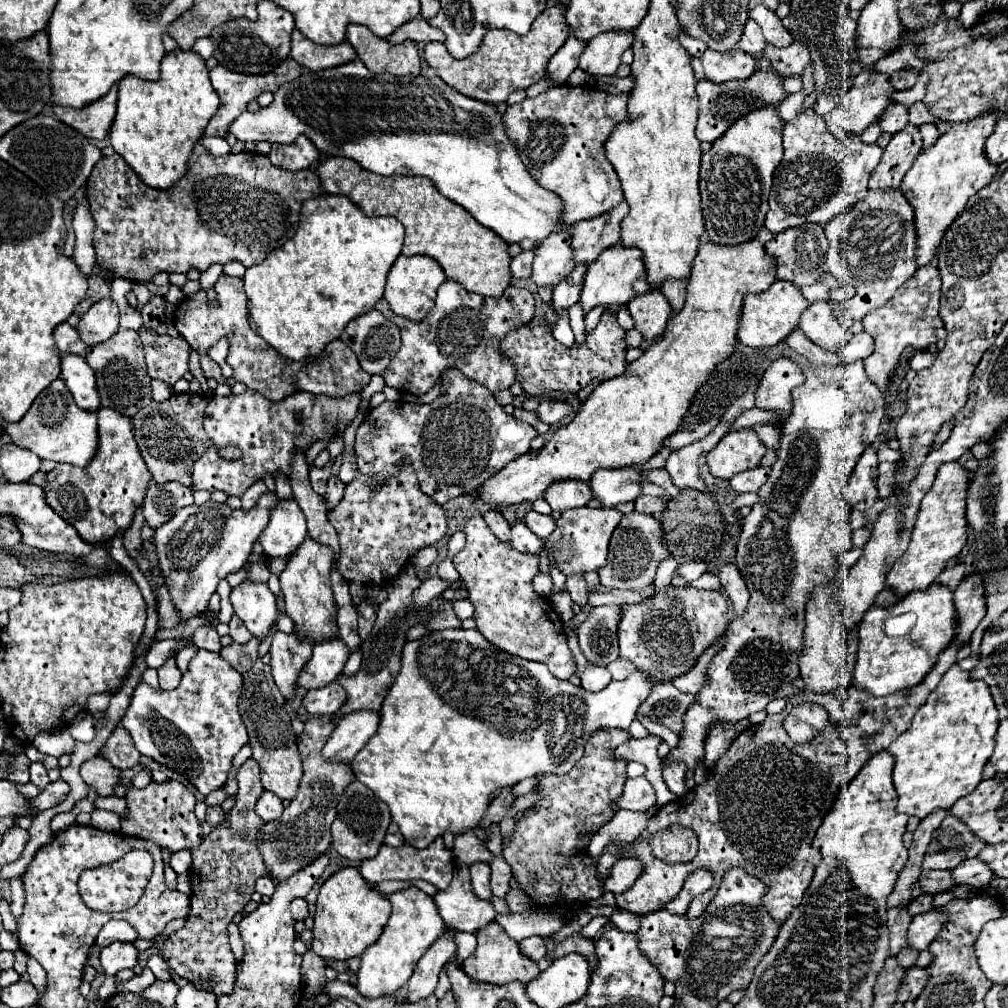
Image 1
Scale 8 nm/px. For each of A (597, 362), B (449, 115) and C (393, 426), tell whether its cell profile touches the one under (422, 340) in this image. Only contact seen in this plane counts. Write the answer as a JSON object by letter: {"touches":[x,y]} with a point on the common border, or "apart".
{"A":{"touches":[503,355]},"B":"apart","C":{"touches":[467,377]}}

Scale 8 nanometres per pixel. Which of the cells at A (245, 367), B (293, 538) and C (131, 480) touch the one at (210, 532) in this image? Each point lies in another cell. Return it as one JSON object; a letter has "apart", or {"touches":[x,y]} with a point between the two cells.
{"A":"apart","B":{"touches":[268,519]},"C":"apart"}

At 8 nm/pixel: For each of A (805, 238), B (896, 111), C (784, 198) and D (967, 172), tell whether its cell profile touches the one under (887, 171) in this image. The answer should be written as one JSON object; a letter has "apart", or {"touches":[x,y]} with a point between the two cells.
{"A":"apart","B":{"touches":[902,129]},"C":{"touches":[874,169]},"D":{"touches":[909,168]}}

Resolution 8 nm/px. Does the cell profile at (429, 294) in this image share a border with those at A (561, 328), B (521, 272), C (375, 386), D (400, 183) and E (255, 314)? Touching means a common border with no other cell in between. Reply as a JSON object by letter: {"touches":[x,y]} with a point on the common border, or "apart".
{"A":"apart","B":"apart","C":"apart","D":{"touches":[432,258]},"E":{"touches":[387,274]}}

